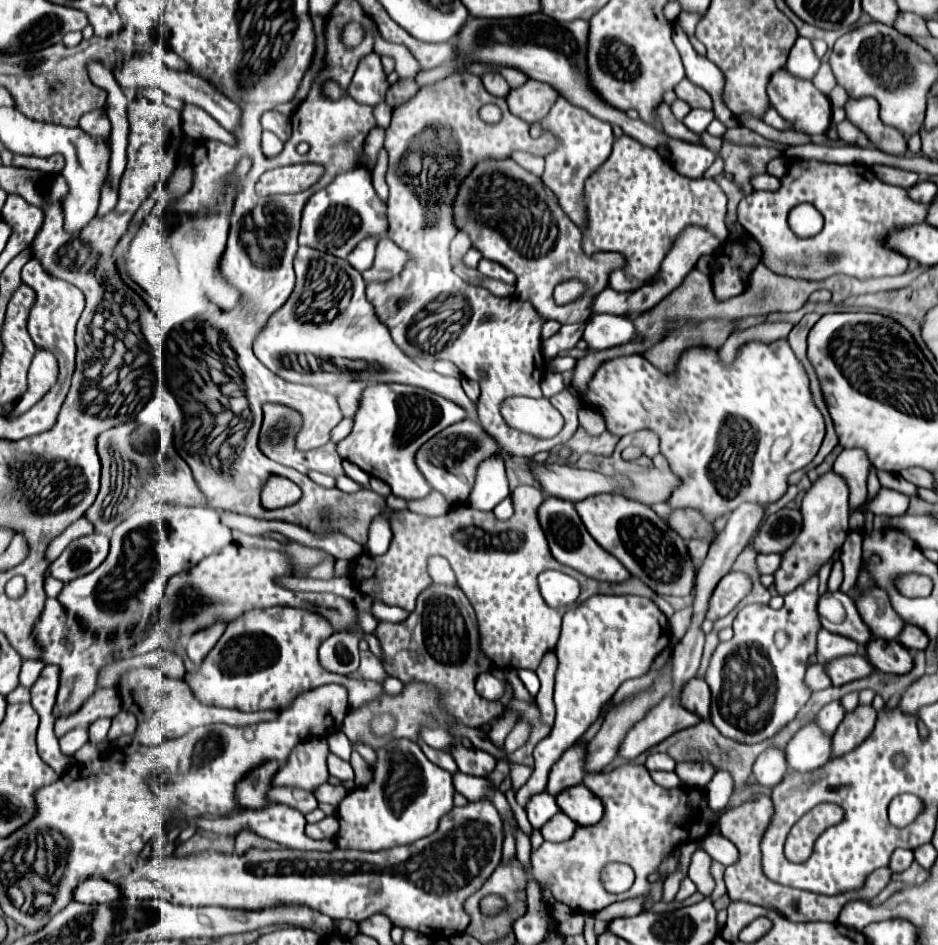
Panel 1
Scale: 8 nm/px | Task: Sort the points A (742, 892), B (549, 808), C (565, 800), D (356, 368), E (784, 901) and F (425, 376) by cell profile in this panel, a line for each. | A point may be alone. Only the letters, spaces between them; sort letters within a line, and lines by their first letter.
A E
B
C
D F

